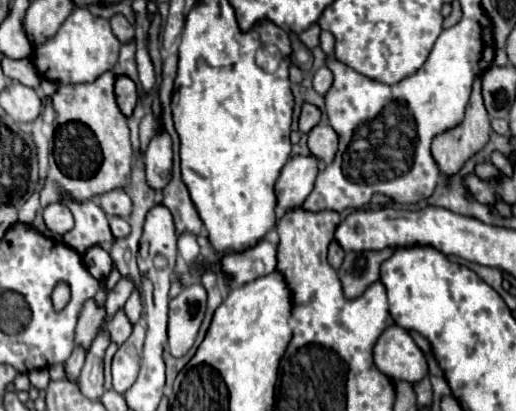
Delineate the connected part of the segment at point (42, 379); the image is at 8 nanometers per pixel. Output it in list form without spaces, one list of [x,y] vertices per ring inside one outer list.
[[[33,370],[33,372],[29,372],[29,380],[35,388],[45,390],[49,384],[49,372],[47,370]]]

